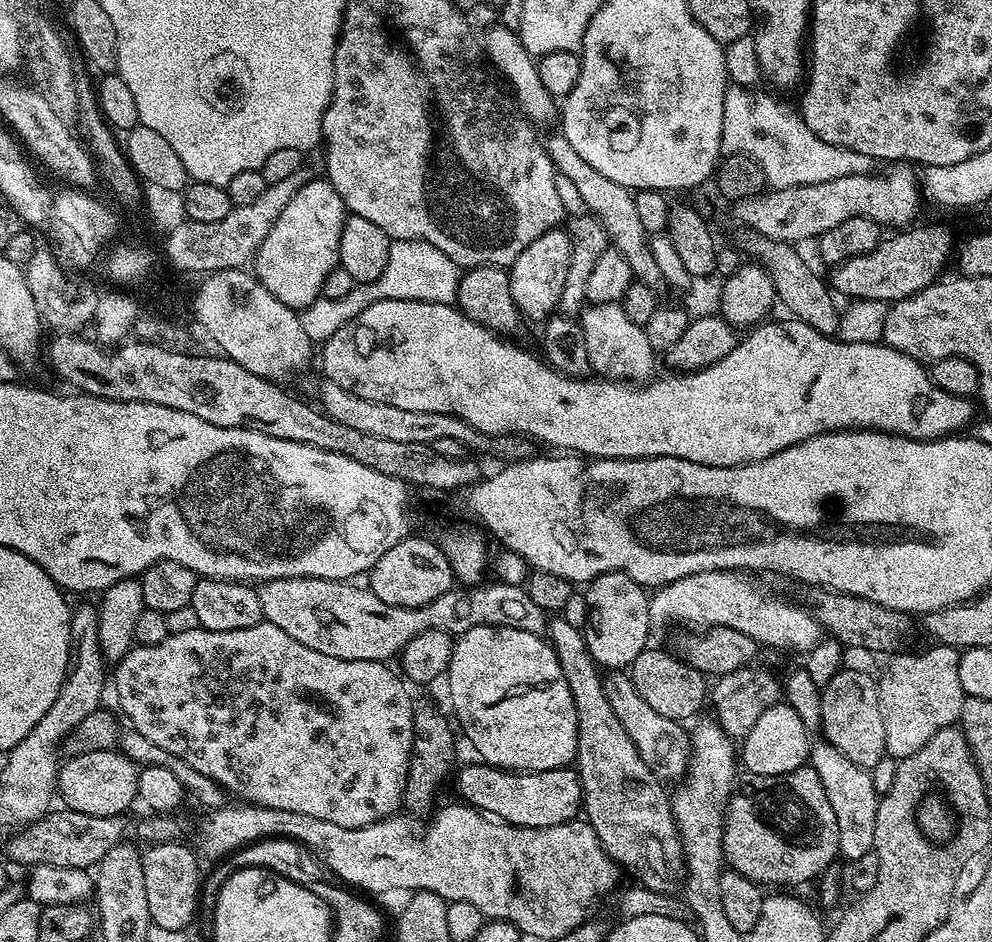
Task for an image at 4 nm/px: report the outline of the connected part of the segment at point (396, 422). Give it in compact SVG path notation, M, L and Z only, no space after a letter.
M349 395L348 409L339 413L339 420L354 426L366 434L374 434L374 438L386 438L390 442L414 442L415 444L431 444L438 438L454 438L464 445L465 449L484 448L490 444L489 437L477 428L471 428L464 420L448 414L434 414L426 410L401 410L398 406L379 404L373 400L362 400L359 396Z

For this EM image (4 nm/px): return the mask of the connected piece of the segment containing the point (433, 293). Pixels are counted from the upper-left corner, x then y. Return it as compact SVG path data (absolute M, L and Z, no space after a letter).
M392 240L390 258L386 270L382 270L382 278L369 284L357 284L340 301L344 303L344 320L349 324L362 310L374 306L374 302L383 300L421 300L427 304L455 305L456 295L462 269L438 246L430 246L430 242L421 240Z

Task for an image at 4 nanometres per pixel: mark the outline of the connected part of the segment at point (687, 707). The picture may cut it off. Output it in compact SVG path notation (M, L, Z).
M649 646L644 649L642 654L638 654L638 658L634 658L634 662L630 666L630 678L634 682L634 690L638 690L638 694L642 694L643 701L646 702L646 706L654 709L654 714L662 714L662 718L688 722L691 716L699 714L703 704L705 707L710 696L710 684L703 672L690 666L688 661L679 655L676 656L671 656L670 653L663 652L662 649L655 648L655 646Z

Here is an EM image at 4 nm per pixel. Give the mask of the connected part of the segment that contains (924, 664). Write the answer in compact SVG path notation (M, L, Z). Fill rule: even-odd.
M942 643L935 647L917 656L893 655L888 669L878 676L878 702L886 726L884 751L893 761L905 760L910 754L922 750L938 730L951 728L959 721L965 698L962 681L958 678L961 649Z

